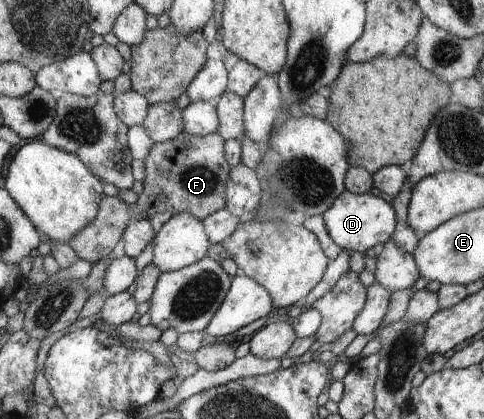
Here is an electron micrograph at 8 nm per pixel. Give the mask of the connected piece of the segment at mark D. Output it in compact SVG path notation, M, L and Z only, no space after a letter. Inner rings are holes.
M345 190L322 217L331 240L341 250L358 251L362 254L371 247L388 242L394 236L398 225L398 215L393 205L381 196L372 195L371 192L359 194Z

